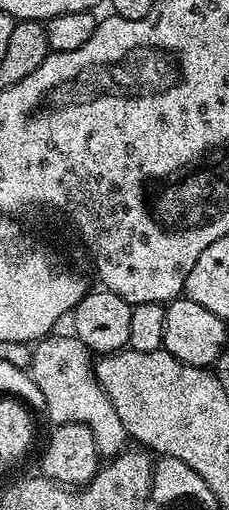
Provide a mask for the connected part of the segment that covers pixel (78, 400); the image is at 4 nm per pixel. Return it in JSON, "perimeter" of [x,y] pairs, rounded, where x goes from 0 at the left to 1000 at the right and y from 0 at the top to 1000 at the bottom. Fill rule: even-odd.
{"perimeter":[[[223,653],[192,665],[162,667],[144,675],[135,712],[122,722],[127,735],[148,743],[157,757],[192,775],[197,812],[218,814],[223,831],[345,829],[402,845],[402,857],[419,865],[419,880],[432,894],[493,896],[555,875],[559,855],[541,833],[524,833],[524,818],[507,802],[489,802],[489,786],[454,771],[454,763],[428,753],[428,741],[410,735],[410,712],[402,692],[341,667],[336,657],[293,653],[253,657]]]}

